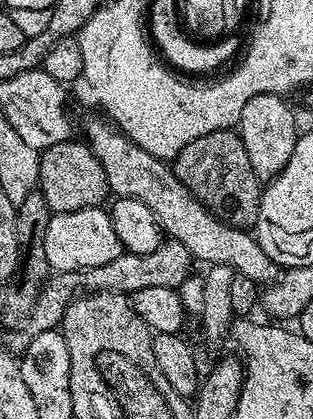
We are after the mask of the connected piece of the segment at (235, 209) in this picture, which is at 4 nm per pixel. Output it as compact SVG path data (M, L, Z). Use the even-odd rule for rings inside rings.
M236 129L216 130L191 140L171 162L175 176L212 214L238 228L256 227L263 183L256 178Z

